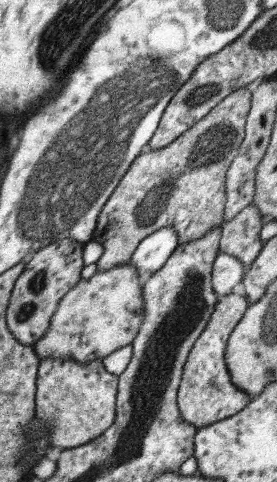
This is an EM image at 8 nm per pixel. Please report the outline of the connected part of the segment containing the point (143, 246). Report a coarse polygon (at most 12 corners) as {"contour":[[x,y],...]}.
{"contour":[[172,227],[142,239],[129,263],[152,275],[177,245]]}

